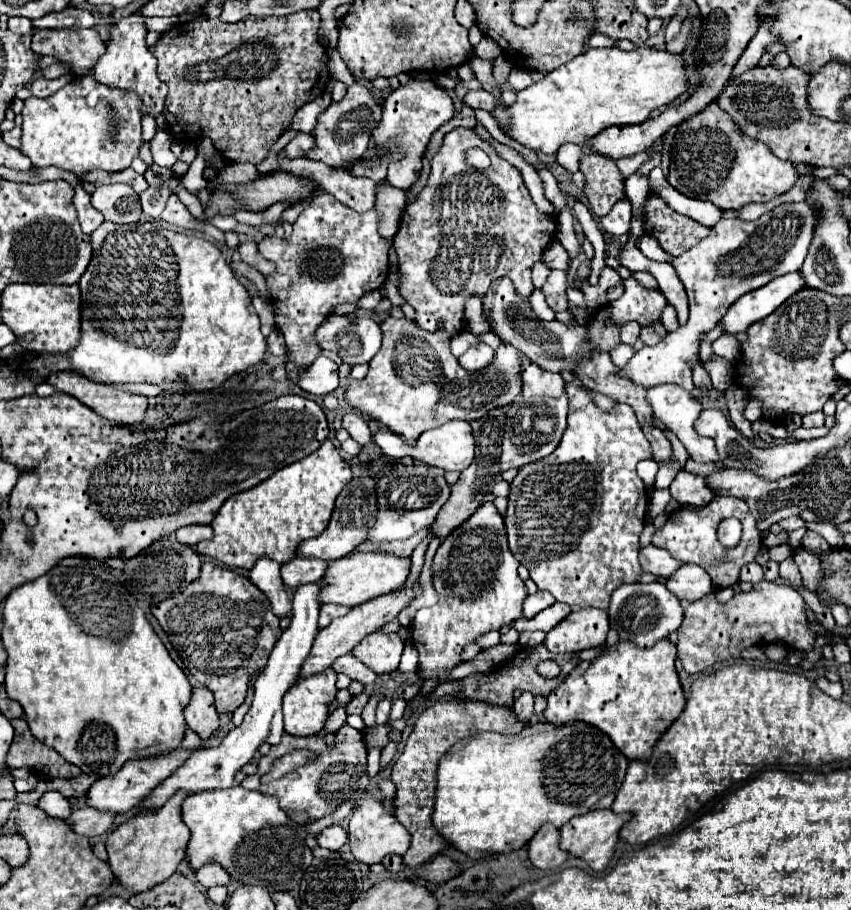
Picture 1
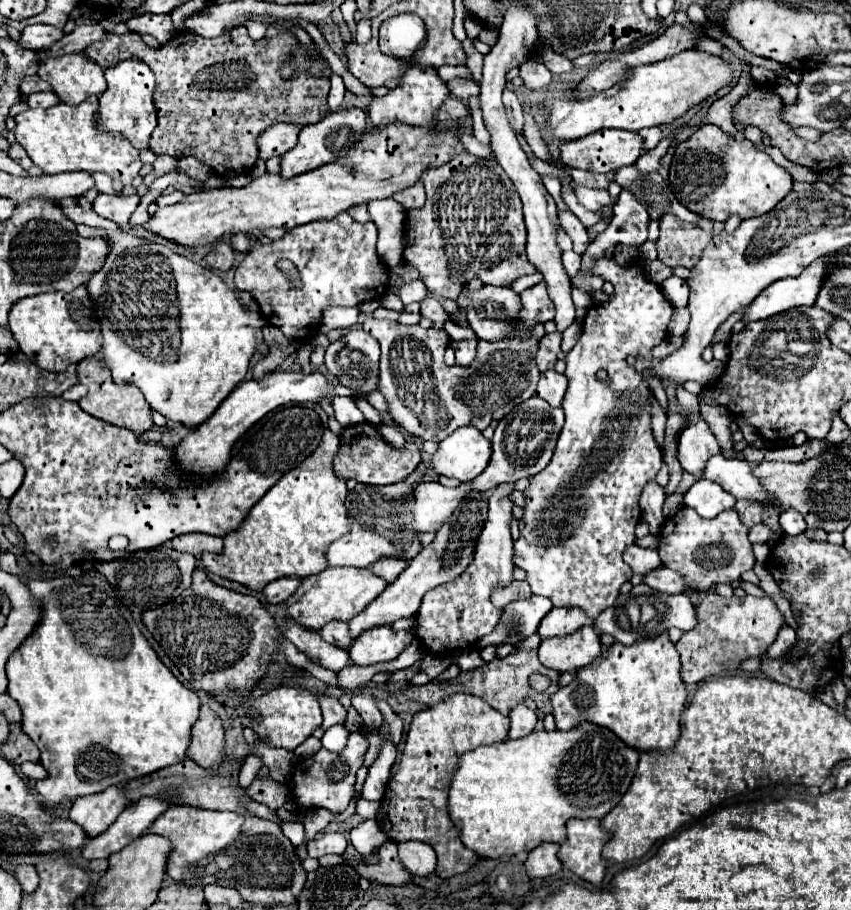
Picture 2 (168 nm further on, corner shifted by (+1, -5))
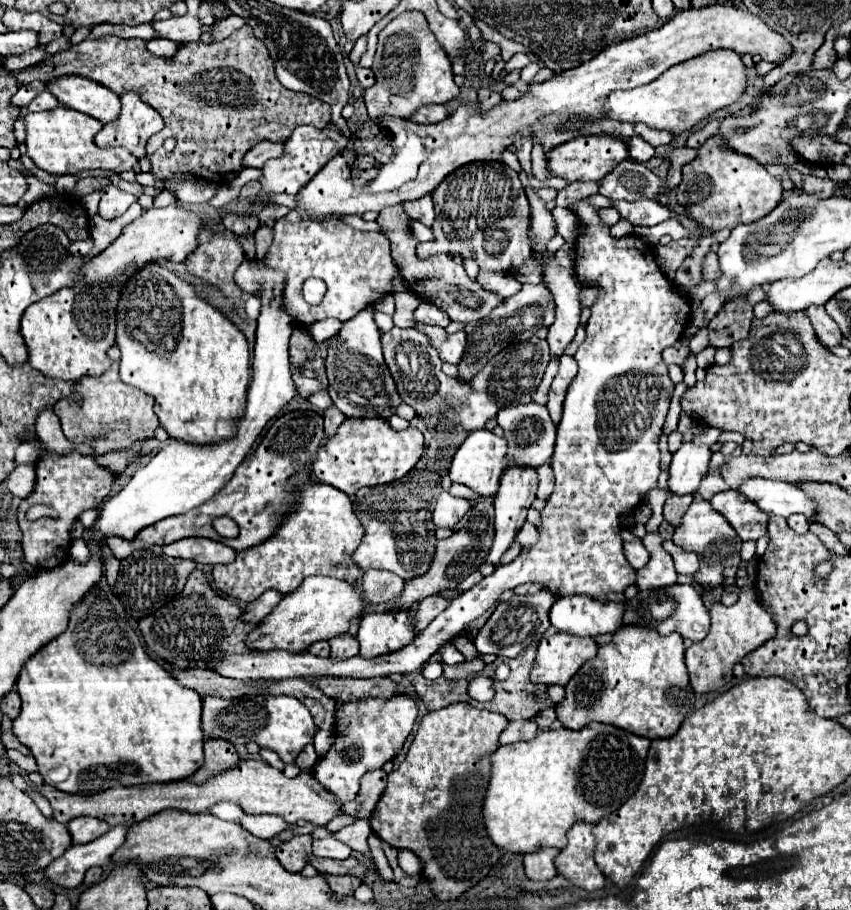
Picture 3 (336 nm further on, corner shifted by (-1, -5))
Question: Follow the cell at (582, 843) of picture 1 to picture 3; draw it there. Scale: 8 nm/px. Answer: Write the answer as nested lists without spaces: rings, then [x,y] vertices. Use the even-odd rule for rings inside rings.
[[[580,821],[568,831],[568,845],[556,857],[556,869],[560,875],[570,879],[572,885],[586,891],[604,887],[604,873],[594,863],[596,839],[592,835],[592,823]]]

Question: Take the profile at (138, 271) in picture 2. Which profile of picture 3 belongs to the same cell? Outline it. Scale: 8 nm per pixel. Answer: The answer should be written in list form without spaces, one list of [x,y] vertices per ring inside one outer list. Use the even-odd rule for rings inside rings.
[[[148,263],[148,267],[142,267],[138,273],[134,273],[128,283],[122,287],[120,293],[120,303],[118,303],[118,313],[116,313],[116,345],[122,351],[122,361],[120,361],[120,379],[128,385],[134,385],[138,389],[142,389],[144,393],[152,395],[156,399],[156,415],[160,419],[160,425],[168,431],[170,437],[174,439],[182,439],[186,443],[216,443],[218,439],[226,439],[230,437],[234,431],[234,419],[242,415],[244,411],[244,403],[246,403],[246,389],[248,389],[248,377],[250,377],[250,351],[248,351],[248,341],[244,337],[244,333],[214,305],[210,305],[204,297],[198,295],[196,287],[186,283],[184,279],[180,279],[178,273],[166,269],[160,263]]]

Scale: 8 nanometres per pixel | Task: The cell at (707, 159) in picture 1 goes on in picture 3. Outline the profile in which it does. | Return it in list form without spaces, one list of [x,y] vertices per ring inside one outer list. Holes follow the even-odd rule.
[[[712,135],[696,149],[696,159],[682,167],[682,181],[676,187],[676,199],[700,227],[712,231],[734,229],[740,223],[752,223],[768,215],[784,195],[782,179],[770,175],[764,165],[722,145],[720,135]]]

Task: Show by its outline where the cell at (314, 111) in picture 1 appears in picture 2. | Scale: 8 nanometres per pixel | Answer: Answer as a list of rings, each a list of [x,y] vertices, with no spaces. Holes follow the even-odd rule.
[[[278,123],[270,125],[260,137],[258,137],[258,155],[260,159],[268,161],[270,157],[284,155],[292,147],[296,147],[298,141],[298,125],[292,123]]]

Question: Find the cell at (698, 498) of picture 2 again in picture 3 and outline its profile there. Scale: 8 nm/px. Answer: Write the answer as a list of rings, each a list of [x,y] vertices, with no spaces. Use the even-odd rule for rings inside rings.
[[[722,491],[716,493],[710,499],[710,505],[714,511],[718,511],[720,515],[726,517],[726,521],[736,529],[736,533],[740,535],[742,541],[748,539],[758,539],[766,533],[766,525],[768,525],[768,515],[764,511],[758,509],[756,503],[748,501],[744,495],[740,495],[738,491]]]

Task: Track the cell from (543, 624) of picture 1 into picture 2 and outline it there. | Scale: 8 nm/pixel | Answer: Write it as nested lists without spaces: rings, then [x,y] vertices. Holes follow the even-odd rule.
[[[554,607],[540,623],[538,627],[538,635],[542,639],[546,637],[564,637],[564,635],[572,635],[578,629],[586,627],[586,625],[594,625],[594,619],[590,619],[584,611],[578,611],[578,607]]]

